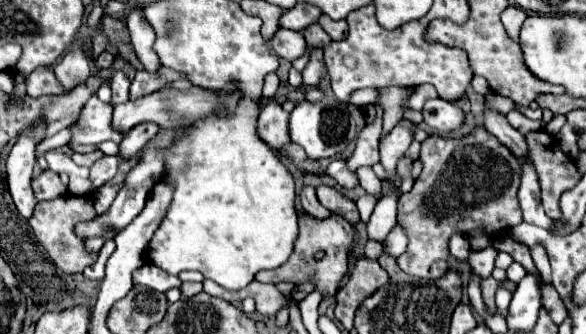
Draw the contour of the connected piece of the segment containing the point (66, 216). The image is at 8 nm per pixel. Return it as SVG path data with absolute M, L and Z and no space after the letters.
M60 196L56 200L48 200L48 202L38 202L36 210L30 218L30 226L36 234L36 238L40 240L40 244L46 248L46 252L50 254L50 258L56 262L56 266L60 266L64 272L68 274L80 274L88 264L92 264L96 260L94 254L86 254L84 252L84 242L80 238L74 236L74 224L80 220L92 220L96 216L92 198L88 196Z

